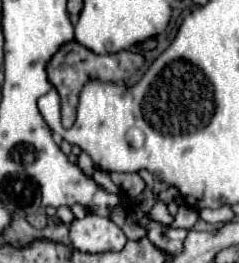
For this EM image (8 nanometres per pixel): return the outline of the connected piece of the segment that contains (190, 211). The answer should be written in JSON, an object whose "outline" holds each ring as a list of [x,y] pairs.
{"outline":[[[182,206],[182,208],[178,210],[178,214],[174,216],[174,222],[172,222],[172,226],[190,230],[190,228],[196,224],[196,220],[198,220],[198,212],[196,212],[194,208],[186,208],[186,206]]]}

